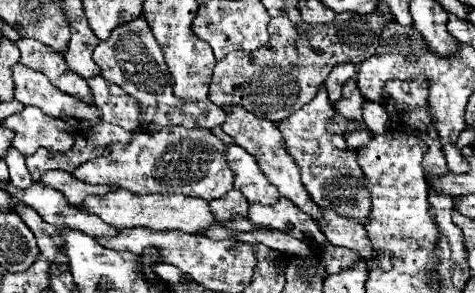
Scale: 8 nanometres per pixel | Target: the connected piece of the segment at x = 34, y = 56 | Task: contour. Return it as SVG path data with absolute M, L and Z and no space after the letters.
M19 39L17 47L21 51L23 65L47 75L47 79L57 89L63 89L65 93L79 97L85 103L93 103L93 95L91 95L87 81L71 73L71 69L63 61L63 55L51 53L47 45L43 45L41 41L33 41L33 39Z

